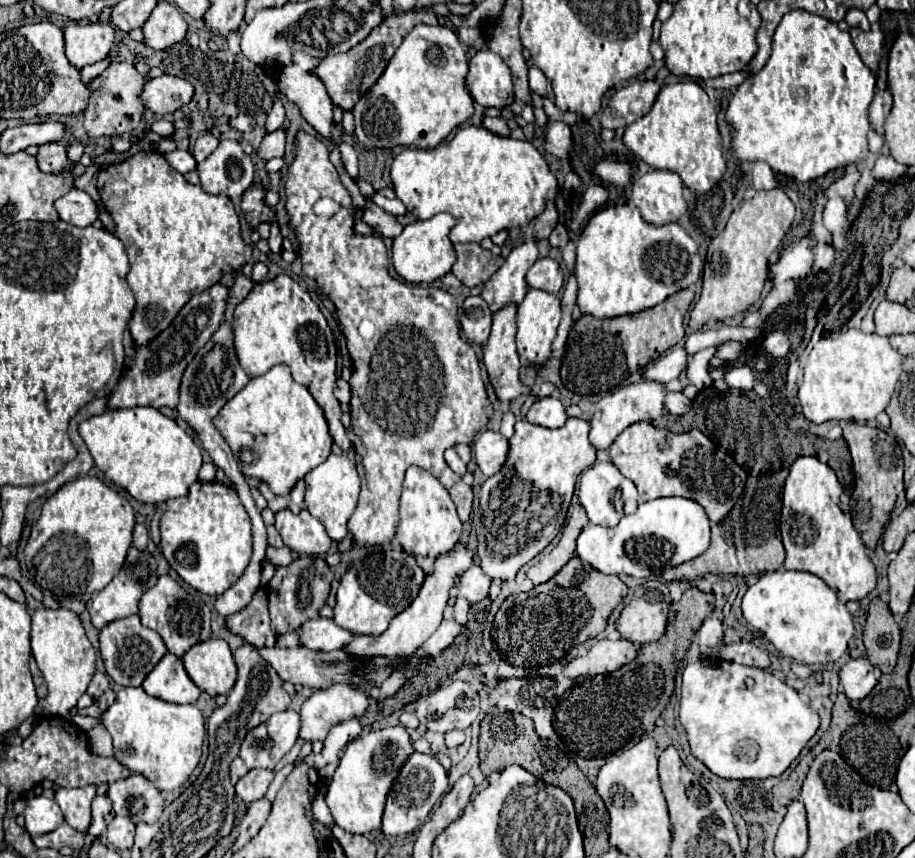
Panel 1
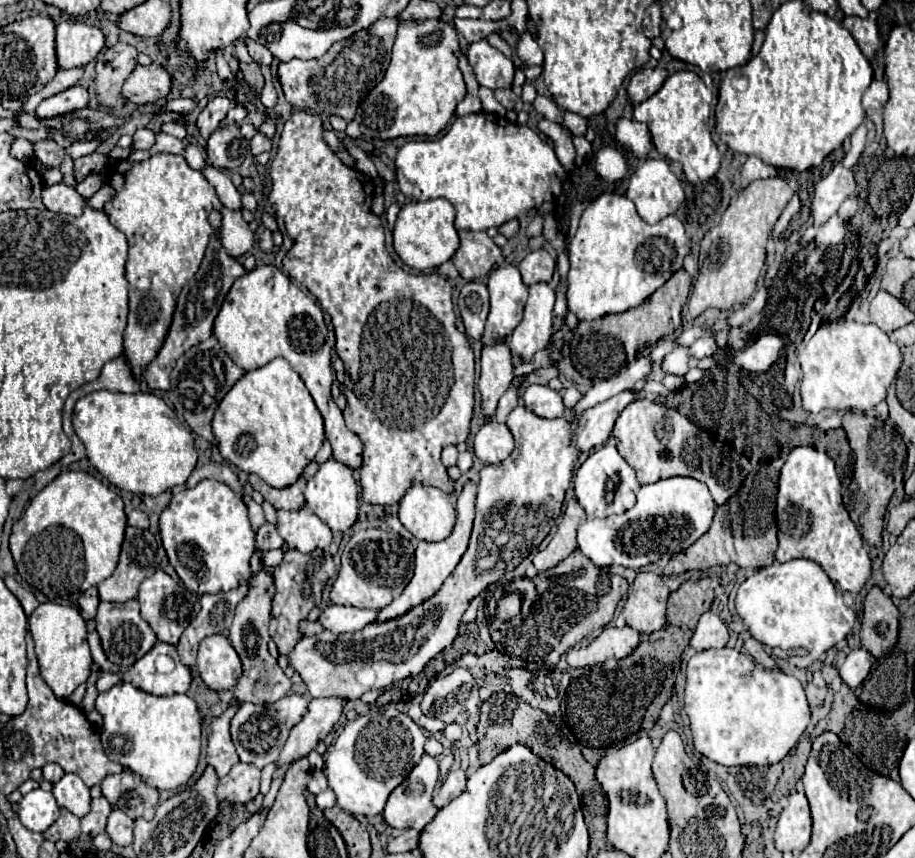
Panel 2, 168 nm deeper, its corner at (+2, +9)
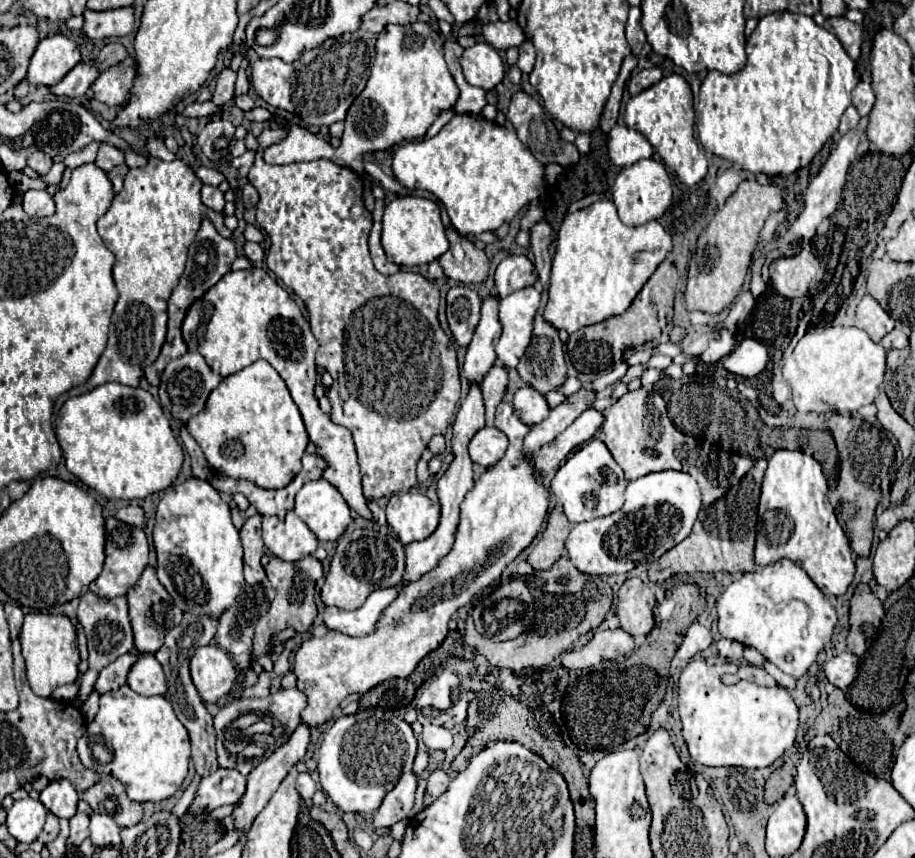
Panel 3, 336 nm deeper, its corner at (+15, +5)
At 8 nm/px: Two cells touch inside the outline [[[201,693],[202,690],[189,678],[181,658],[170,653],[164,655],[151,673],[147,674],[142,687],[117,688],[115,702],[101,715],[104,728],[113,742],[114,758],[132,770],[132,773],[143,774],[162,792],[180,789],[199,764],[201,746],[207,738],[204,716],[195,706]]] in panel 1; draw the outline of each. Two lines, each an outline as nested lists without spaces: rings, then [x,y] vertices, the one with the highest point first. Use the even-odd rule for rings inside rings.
[[[170,653],[147,674],[142,688],[147,694],[174,704],[195,704],[202,693],[189,678],[181,658]]]
[[[142,687],[117,688],[115,702],[101,720],[111,736],[114,758],[132,773],[143,774],[162,792],[180,789],[199,764],[206,723],[195,704],[174,704],[147,694]]]

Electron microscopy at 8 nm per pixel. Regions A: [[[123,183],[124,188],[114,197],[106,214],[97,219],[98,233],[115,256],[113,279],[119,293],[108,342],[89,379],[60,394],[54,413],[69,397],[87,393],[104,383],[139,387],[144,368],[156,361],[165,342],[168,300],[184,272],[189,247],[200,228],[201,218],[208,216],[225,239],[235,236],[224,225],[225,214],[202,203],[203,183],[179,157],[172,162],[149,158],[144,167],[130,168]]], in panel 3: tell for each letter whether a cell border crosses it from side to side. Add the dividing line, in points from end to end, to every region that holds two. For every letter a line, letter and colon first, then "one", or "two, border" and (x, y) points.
A: one

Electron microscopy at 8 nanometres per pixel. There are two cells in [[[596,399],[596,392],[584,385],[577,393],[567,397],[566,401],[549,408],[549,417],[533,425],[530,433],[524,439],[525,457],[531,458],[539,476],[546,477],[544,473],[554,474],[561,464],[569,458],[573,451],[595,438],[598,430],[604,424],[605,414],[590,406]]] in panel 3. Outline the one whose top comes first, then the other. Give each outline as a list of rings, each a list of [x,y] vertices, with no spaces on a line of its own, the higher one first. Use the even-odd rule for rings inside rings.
[[[583,385],[577,393],[567,397],[566,401],[549,408],[549,417],[538,425],[533,425],[524,439],[525,457],[532,459],[542,446],[547,446],[547,443],[556,439],[584,410],[590,408],[595,399],[596,392]]]
[[[594,407],[588,408],[556,439],[547,443],[547,446],[542,446],[532,458],[539,476],[546,477],[544,473],[548,471],[554,474],[573,451],[595,438],[604,420],[605,414]]]

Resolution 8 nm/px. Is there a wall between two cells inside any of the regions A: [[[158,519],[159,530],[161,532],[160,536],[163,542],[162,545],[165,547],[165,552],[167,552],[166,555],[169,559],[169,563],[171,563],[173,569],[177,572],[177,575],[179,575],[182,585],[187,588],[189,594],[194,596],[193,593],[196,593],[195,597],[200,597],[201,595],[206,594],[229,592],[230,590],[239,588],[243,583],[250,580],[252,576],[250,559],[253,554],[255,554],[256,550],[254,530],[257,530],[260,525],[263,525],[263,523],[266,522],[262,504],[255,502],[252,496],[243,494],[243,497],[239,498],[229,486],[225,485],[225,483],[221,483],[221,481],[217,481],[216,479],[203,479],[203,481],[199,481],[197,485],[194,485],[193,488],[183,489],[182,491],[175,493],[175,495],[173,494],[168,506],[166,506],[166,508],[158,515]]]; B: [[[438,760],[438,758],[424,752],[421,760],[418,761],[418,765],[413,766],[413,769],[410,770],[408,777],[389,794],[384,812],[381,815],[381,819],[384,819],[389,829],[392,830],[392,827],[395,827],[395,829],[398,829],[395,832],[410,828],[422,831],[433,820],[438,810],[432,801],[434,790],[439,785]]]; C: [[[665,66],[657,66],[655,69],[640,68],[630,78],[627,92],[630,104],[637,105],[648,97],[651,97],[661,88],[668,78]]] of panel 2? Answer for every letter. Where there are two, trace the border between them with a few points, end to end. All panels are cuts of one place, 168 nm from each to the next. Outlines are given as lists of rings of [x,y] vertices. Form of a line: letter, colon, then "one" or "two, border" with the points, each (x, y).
A: two, border (242, 498), (247, 509), (249, 524), (254, 529)
B: one
C: one

